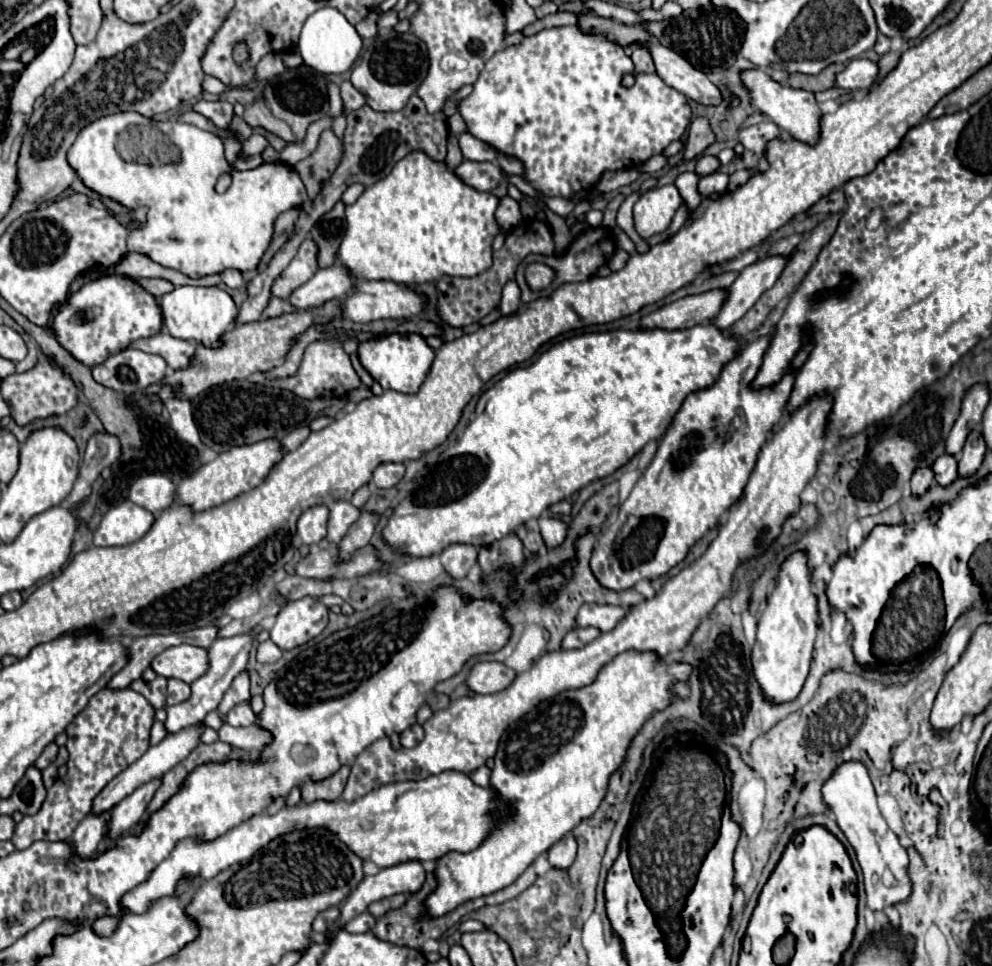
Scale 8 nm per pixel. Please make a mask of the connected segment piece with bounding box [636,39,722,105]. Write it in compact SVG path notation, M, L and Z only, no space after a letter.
M652 39L636 45L646 47L650 51L658 77L672 89L680 91L682 95L702 105L718 105L722 101L720 89L714 83L710 83L704 73L700 73L698 69L692 69L692 65L688 65L688 61L684 61L684 57L680 57L672 49Z

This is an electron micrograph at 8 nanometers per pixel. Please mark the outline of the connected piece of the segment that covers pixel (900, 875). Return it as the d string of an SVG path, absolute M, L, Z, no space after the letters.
M860 761L840 763L832 771L832 775L824 781L822 797L828 803L836 823L840 825L840 829L856 849L858 863L864 873L868 907L882 909L884 903L892 905L904 901L912 891L912 883L908 879L908 855L906 849L900 845L898 835L888 827L886 819L878 809L876 793L866 767Z

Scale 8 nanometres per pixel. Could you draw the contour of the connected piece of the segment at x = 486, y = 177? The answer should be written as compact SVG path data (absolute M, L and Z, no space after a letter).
M462 161L454 173L470 187L478 191L492 191L498 181L504 177L502 169L496 163L474 163L474 161Z

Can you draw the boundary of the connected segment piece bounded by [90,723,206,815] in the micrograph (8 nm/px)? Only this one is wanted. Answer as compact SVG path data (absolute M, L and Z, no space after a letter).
M198 723L198 725L190 725L186 729L180 729L178 733L170 733L166 739L162 739L158 745L148 747L148 751L134 761L132 765L128 765L122 773L118 773L92 801L92 815L102 815L104 811L110 811L114 805L118 805L124 797L128 797L130 793L134 793L140 785L152 781L152 779L160 779L164 773L168 773L168 769L172 769L174 765L178 765L180 761L184 761L184 757L188 757L188 753L192 753L192 749L196 749L196 745L200 745L200 735L204 733L206 725Z

